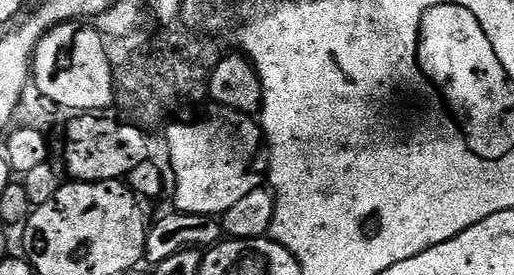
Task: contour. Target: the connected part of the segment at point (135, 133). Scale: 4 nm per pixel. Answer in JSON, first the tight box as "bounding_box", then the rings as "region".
{"bounding_box":[63,114,145,181],"region":[[[83,114],[65,124],[63,132],[63,164],[72,181],[119,180],[145,160],[144,133],[130,122],[118,124],[115,120],[102,120],[99,114]]]}

